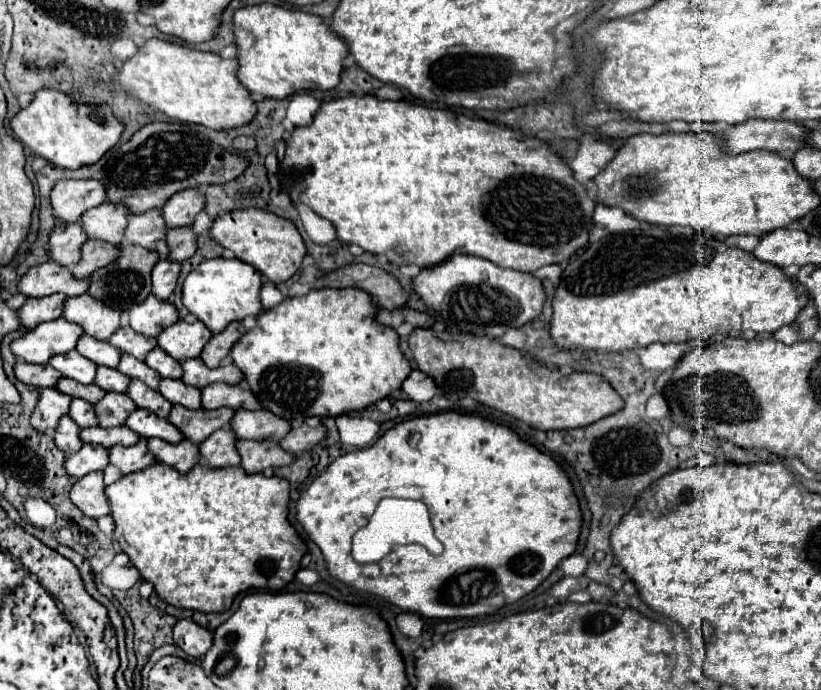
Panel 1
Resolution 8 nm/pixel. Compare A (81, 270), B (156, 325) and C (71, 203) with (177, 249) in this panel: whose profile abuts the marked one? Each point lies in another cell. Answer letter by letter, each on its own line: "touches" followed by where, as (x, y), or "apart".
A: apart
B: apart
C: apart

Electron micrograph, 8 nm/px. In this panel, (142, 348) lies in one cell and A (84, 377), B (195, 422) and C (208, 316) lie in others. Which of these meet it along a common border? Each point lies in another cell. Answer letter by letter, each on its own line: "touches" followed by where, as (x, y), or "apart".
A: apart
B: apart
C: apart

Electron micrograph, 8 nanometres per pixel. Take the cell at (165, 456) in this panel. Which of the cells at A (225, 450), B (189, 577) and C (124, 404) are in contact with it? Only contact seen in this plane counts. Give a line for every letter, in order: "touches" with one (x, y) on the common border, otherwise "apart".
A: touches (198, 452)
B: touches (176, 468)
C: apart

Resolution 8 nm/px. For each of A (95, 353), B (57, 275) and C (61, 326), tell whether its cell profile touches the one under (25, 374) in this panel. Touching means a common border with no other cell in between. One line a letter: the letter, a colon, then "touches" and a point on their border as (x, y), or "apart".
A: apart
B: apart
C: touches (32, 363)

